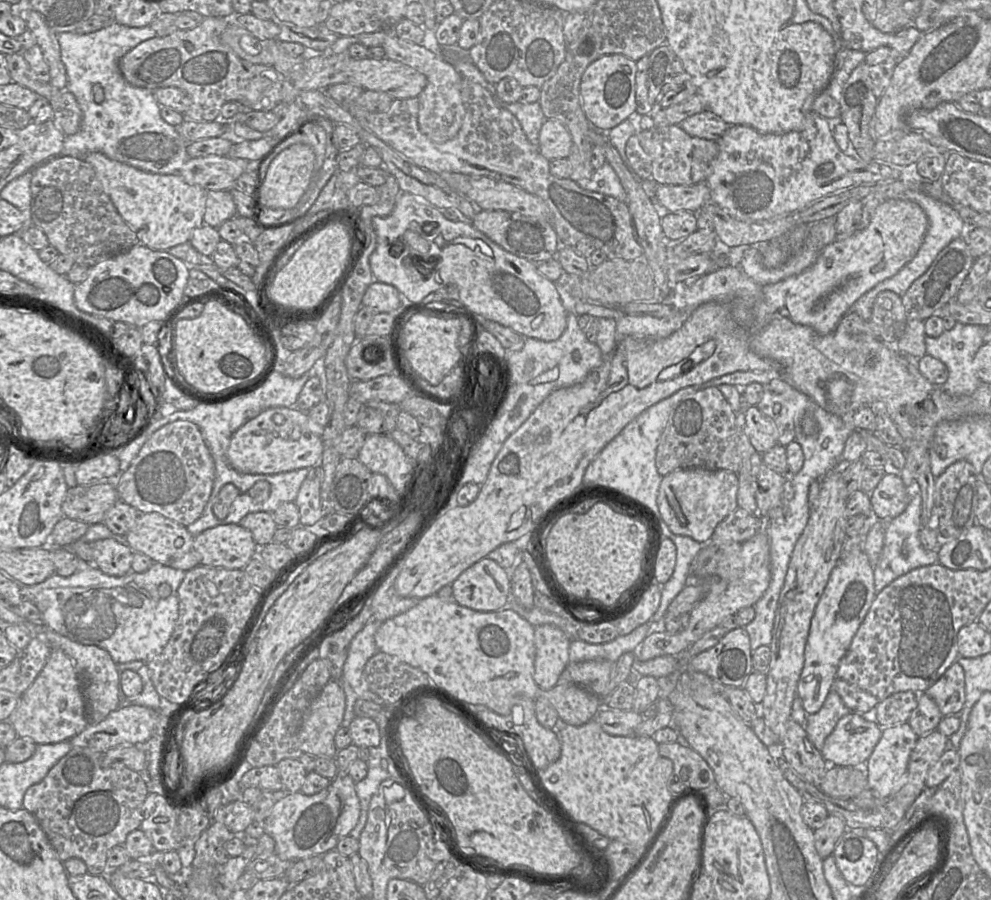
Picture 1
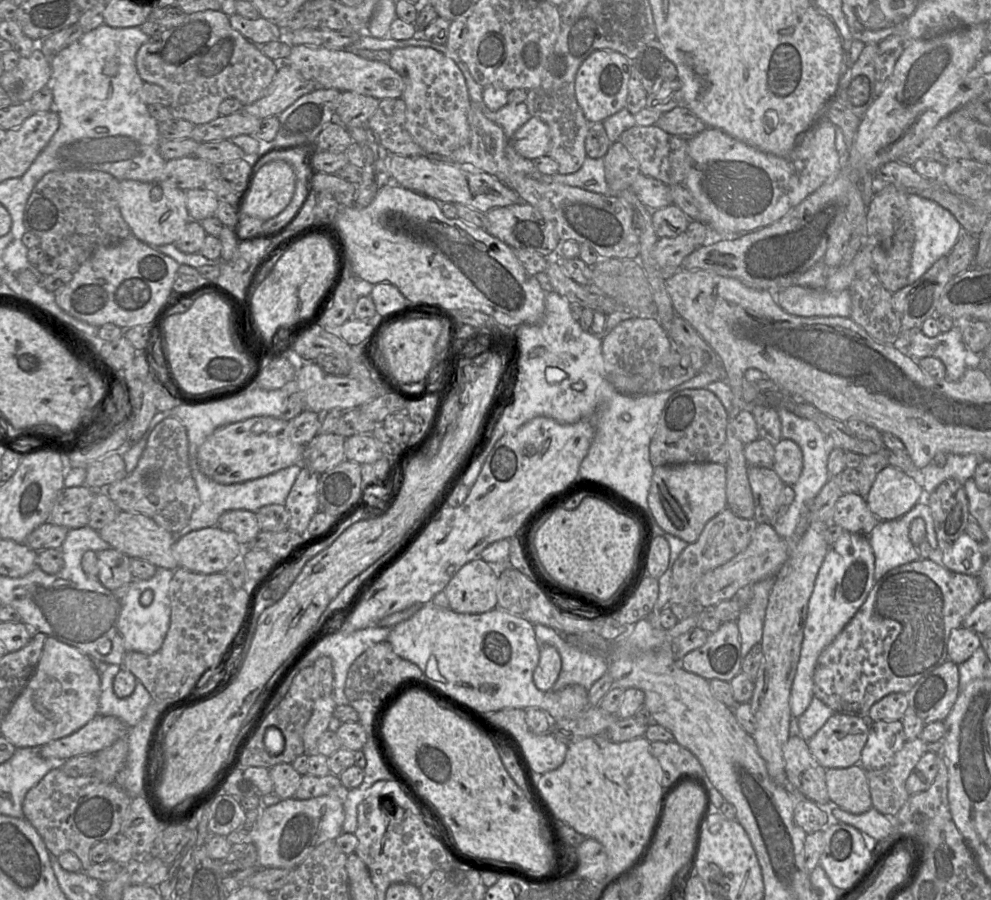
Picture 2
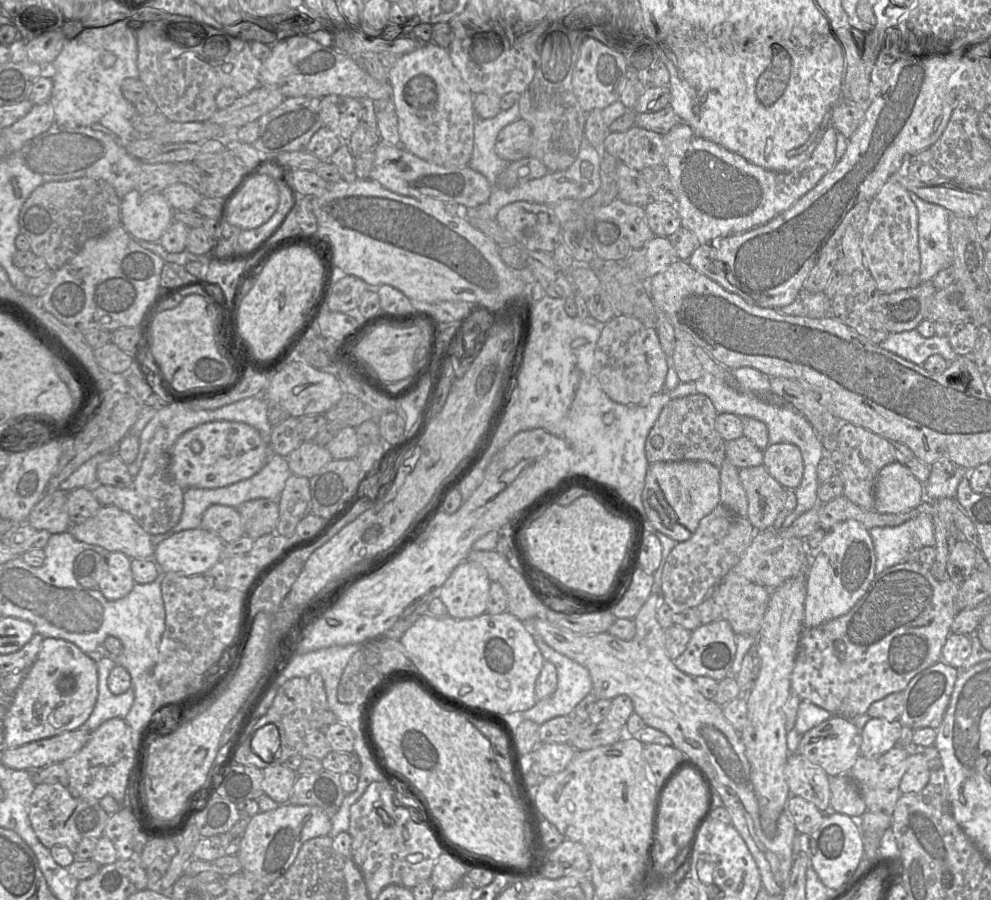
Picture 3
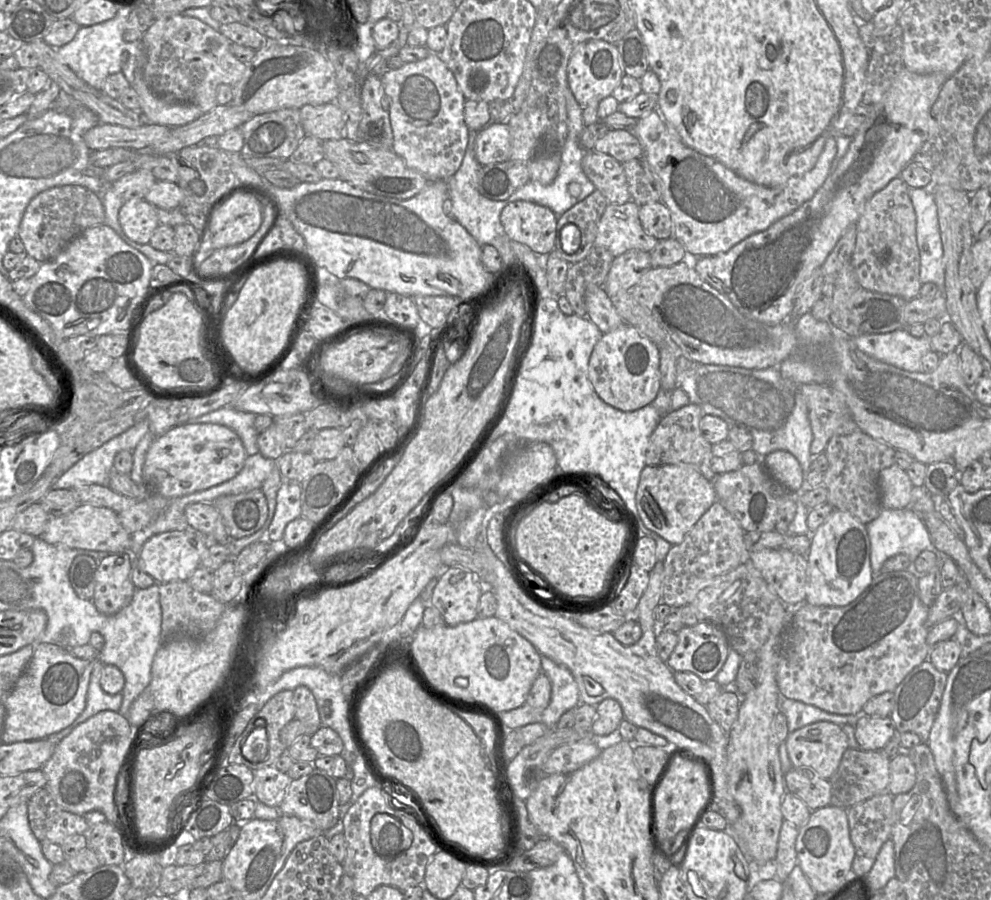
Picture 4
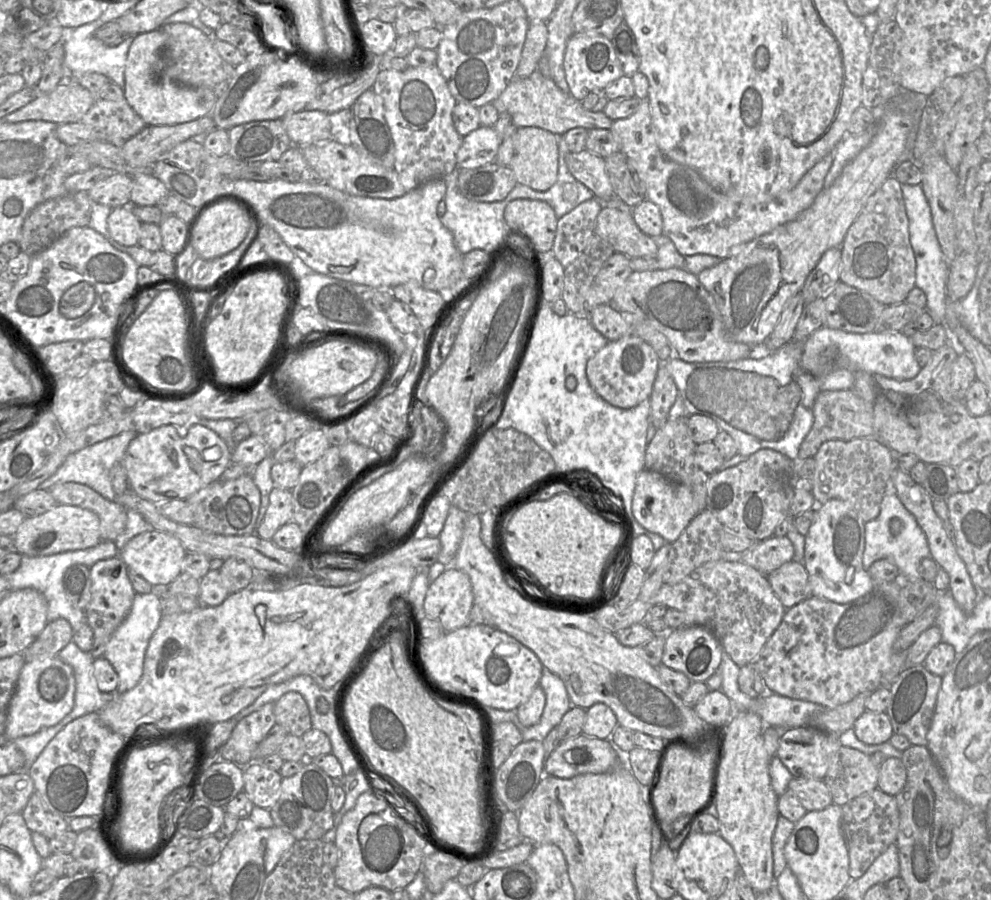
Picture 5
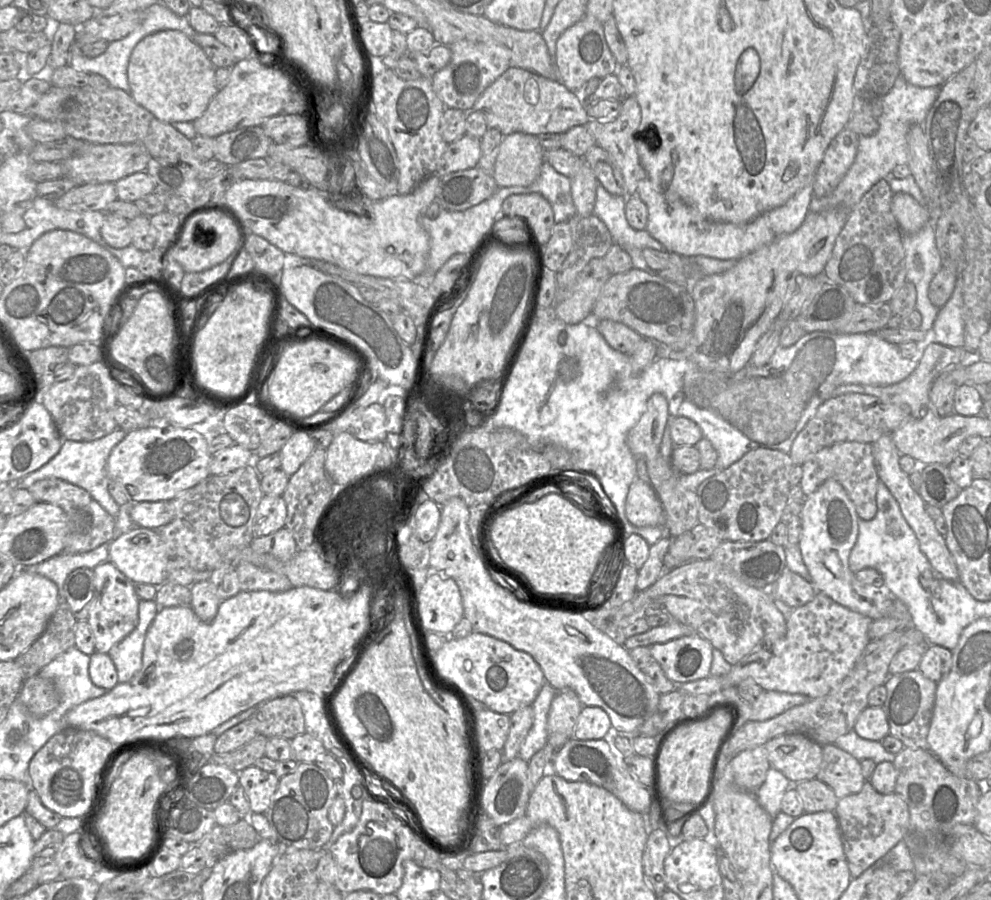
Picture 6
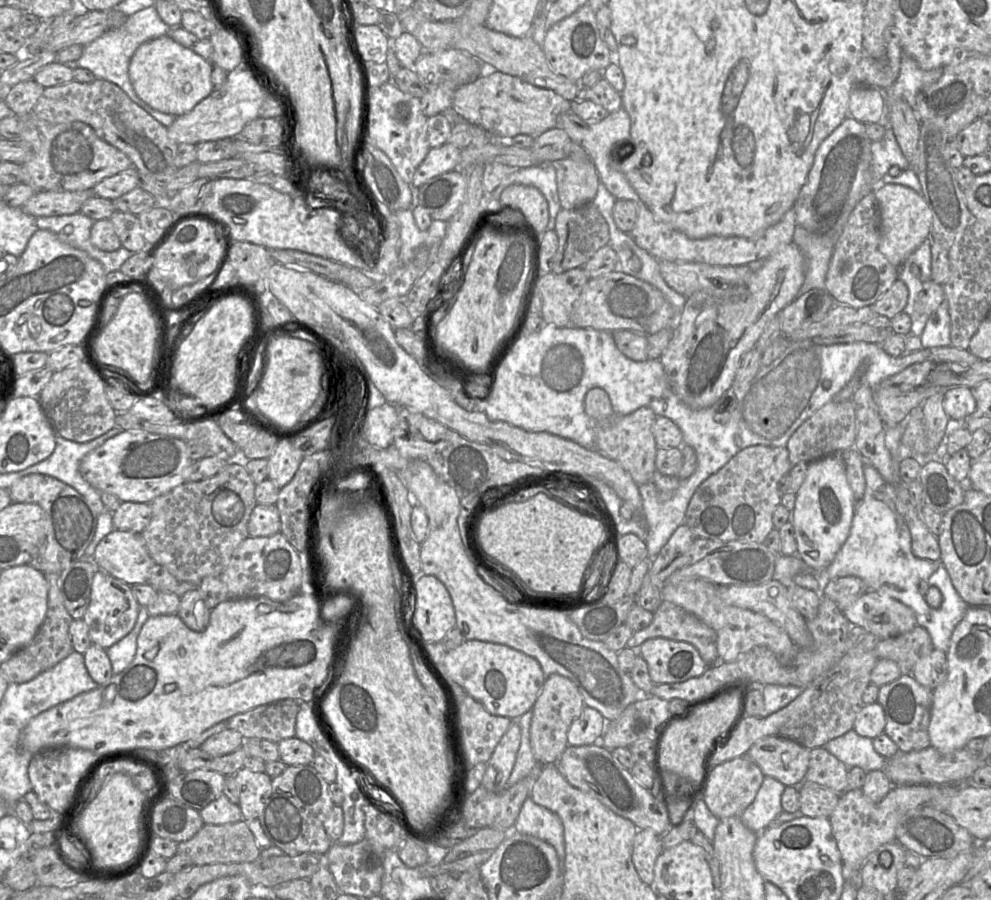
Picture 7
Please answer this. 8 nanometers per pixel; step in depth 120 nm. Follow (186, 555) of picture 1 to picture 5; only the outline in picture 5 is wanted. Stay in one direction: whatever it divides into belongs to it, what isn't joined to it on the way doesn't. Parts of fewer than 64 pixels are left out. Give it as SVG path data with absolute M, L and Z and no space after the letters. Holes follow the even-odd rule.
M57 504L38 516L26 517L12 535L16 552L32 557L93 547L102 540L100 520L91 510L73 505Z

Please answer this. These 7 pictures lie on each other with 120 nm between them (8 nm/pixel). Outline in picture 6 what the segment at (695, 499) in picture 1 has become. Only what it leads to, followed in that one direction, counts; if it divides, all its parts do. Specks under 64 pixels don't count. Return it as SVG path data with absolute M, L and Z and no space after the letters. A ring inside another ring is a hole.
M639 478L630 486L625 514L629 522L636 527L665 525L665 513L659 498L650 483Z

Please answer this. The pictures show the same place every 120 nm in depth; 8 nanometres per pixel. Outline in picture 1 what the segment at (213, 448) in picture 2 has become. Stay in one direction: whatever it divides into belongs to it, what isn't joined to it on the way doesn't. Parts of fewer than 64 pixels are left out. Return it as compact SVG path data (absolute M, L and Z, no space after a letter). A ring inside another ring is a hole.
M271 407L263 410L259 415L242 425L231 437L228 448L230 465L241 473L246 474L277 474L300 468L311 468L320 463L324 451L322 431L312 422L307 412L293 407Z

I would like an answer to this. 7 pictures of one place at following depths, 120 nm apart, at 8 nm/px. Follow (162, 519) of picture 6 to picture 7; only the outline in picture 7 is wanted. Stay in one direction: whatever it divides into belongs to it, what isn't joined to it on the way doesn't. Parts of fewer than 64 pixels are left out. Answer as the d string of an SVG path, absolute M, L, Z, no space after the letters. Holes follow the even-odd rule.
M122 502L112 512L115 529L141 533L150 523L152 510L149 503Z

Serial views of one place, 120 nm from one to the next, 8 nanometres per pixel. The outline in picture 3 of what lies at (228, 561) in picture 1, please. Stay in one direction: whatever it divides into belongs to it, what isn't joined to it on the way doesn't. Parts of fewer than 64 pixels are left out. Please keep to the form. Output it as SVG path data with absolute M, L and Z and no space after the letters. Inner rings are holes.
M203 528L183 530L155 547L154 561L161 573L203 575L221 560L225 543Z

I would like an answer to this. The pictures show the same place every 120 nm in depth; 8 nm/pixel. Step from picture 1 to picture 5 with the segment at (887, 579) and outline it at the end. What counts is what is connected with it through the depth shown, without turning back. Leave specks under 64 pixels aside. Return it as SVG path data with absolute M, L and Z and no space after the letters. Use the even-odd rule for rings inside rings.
M890 487L881 502L879 515L864 524L865 548L862 556L863 567L867 570L872 563L879 559L892 560L899 569L902 581L916 582L921 578L919 567L921 560L930 556L930 550L925 533L918 525L915 517L898 499L895 489ZM897 517L903 522L903 528L898 535L893 535L889 529L891 518Z

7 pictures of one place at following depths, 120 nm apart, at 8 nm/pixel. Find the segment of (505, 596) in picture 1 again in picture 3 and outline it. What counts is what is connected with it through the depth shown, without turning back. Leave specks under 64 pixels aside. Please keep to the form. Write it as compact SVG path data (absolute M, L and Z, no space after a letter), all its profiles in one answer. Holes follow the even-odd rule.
M463 561L438 591L438 597L454 619L470 619L486 613L491 580L485 568Z

